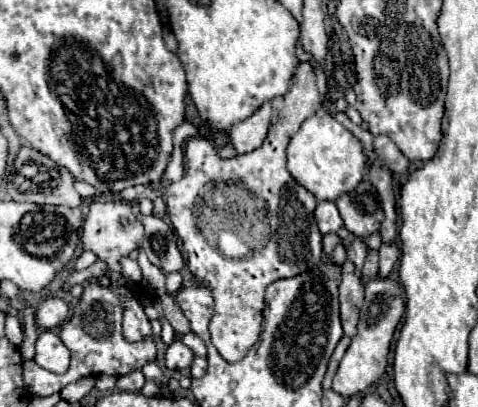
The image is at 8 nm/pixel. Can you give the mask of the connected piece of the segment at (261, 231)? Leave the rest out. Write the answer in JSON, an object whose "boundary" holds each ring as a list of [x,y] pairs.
{"boundary":[[[299,63],[297,73],[293,77],[293,85],[285,95],[285,105],[279,111],[279,123],[269,129],[265,143],[245,155],[237,155],[233,159],[221,159],[215,147],[203,137],[191,137],[185,143],[185,175],[167,187],[167,213],[175,235],[183,243],[183,251],[187,255],[187,267],[191,275],[201,281],[201,285],[209,287],[215,299],[213,317],[209,321],[211,343],[217,347],[221,357],[229,363],[241,361],[247,351],[257,343],[259,329],[263,321],[263,297],[265,289],[279,279],[295,277],[309,271],[323,257],[323,235],[317,229],[313,211],[317,199],[287,171],[285,165],[285,149],[291,137],[299,131],[301,123],[315,115],[321,107],[321,95],[315,85],[315,75],[311,69],[313,63]]]}

